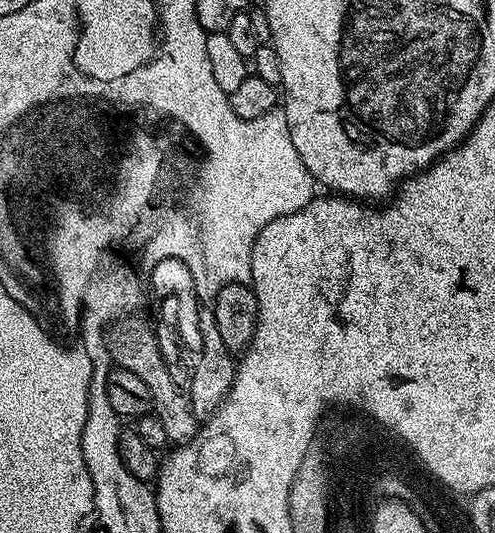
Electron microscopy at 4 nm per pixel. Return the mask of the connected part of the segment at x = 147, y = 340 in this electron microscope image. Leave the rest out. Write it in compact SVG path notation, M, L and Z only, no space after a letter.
M132 321L115 322L109 332L110 355L113 362L136 373L136 377L140 377L140 381L148 385L148 393L152 393L152 413L164 425L169 442L174 445L189 443L200 430L200 416L192 409L189 394L172 381L168 366L161 355L155 328L149 322L147 324L128 322Z

